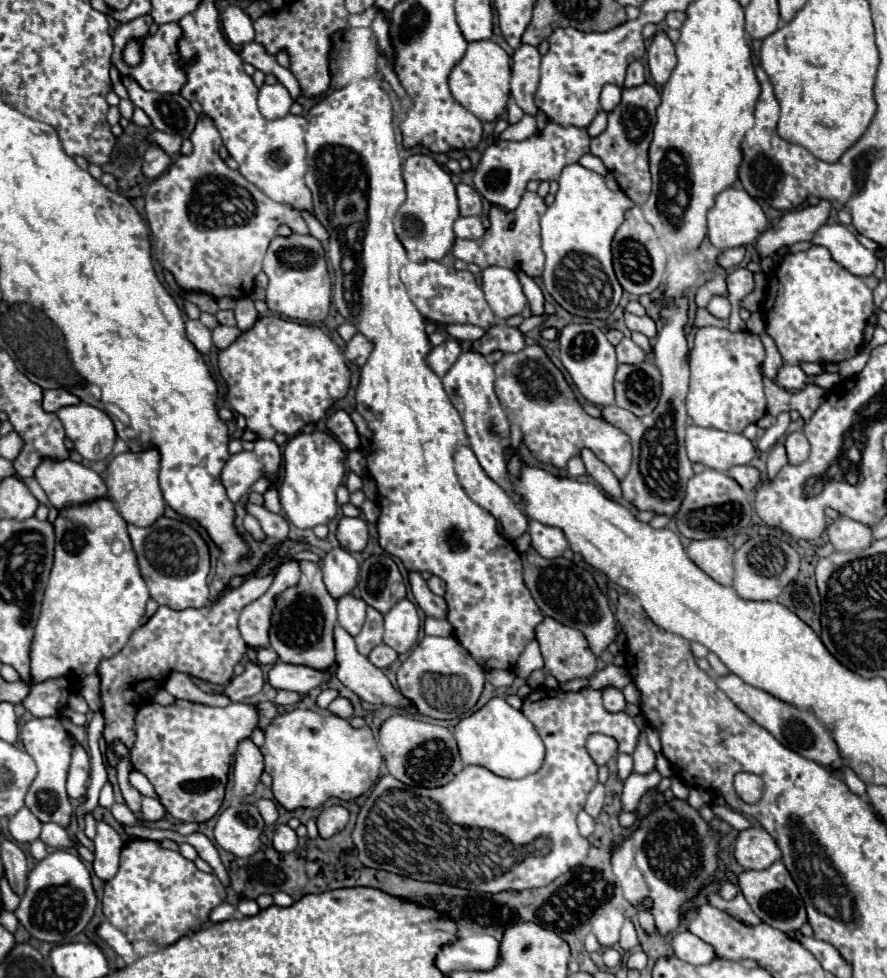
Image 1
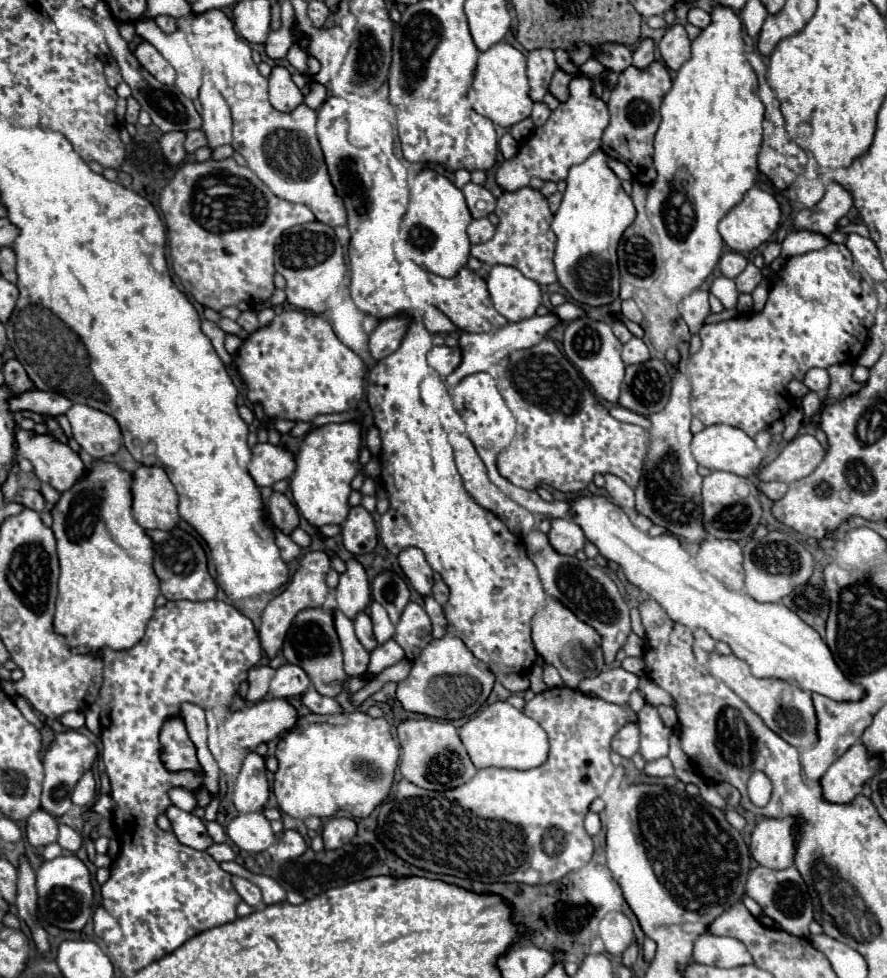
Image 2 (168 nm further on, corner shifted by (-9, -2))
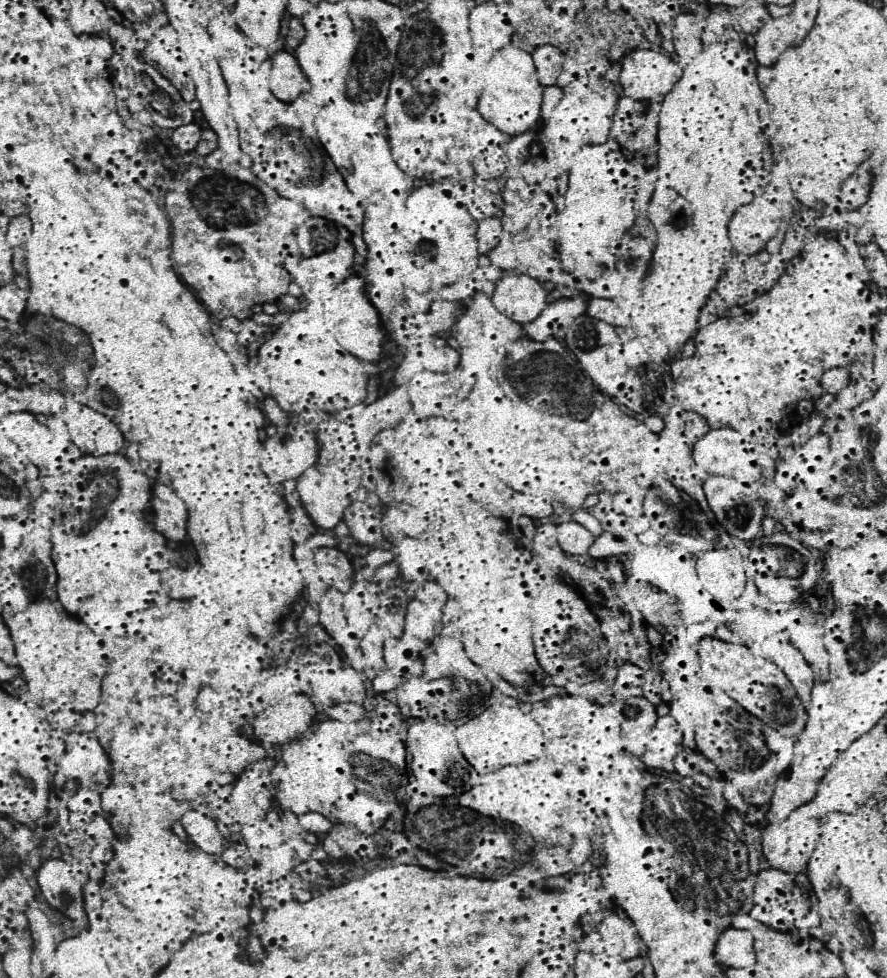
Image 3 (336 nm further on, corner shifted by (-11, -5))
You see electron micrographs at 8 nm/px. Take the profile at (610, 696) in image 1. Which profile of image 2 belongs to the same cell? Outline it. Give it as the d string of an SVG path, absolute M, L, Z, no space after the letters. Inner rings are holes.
M606 668L594 678L580 682L578 690L584 694L596 694L598 698L626 706L630 694L638 688L638 676L626 672L624 668Z

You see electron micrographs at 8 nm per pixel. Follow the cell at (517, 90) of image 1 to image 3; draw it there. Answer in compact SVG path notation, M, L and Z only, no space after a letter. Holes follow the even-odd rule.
M538 45L532 53L536 69L538 69L538 81L540 85L554 85L564 61L564 55L560 49L554 49L554 45Z

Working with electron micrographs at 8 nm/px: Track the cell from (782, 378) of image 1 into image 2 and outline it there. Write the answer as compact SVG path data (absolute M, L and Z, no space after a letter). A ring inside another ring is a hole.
M812 368L808 370L808 374L804 376L804 386L810 390L810 392L816 392L816 394L826 394L828 386L830 386L830 378L828 378L828 372L822 370L822 368Z

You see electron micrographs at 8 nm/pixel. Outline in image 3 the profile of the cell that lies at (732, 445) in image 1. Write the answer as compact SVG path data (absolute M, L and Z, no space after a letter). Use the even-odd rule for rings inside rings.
M720 427L720 429L710 429L698 443L694 443L694 459L700 469L700 477L706 483L708 477L712 475L728 475L744 483L752 483L760 479L760 467L756 463L756 455L752 449L752 443L746 443L738 431L730 427Z

